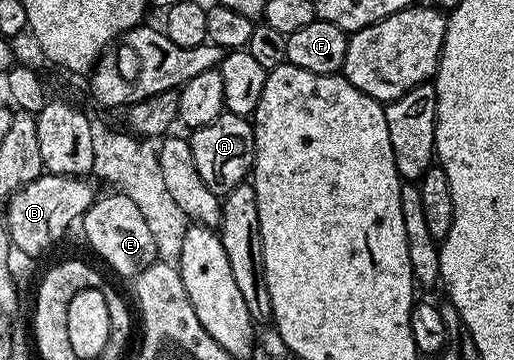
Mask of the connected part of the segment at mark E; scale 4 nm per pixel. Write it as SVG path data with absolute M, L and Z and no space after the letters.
M116 192L98 197L81 217L81 225L92 250L119 275L138 277L139 273L158 259L155 239L141 209L125 193Z

